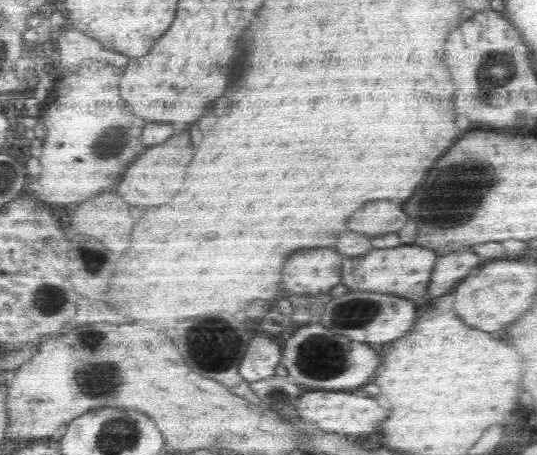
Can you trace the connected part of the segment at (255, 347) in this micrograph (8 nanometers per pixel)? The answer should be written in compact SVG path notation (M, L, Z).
M257 333L237 365L239 375L250 383L281 372L282 344L275 337Z

